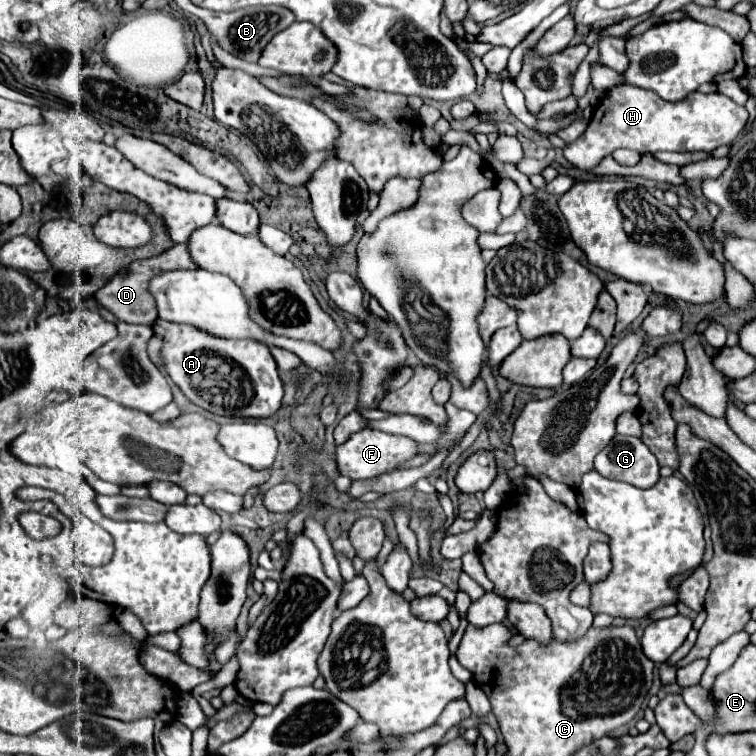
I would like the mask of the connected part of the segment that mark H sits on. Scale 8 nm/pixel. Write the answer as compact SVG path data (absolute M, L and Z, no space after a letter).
M623 84L609 90L608 94L603 99L603 115L593 115L587 131L563 151L565 159L583 171L593 169L603 157L619 147L635 149L639 153L713 151L721 145L733 143L749 119L745 107L733 103L721 93L705 95L693 91L683 101L667 103L653 91Z

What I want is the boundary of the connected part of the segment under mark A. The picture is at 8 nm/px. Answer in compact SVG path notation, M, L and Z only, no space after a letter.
M161 319L153 323L153 335L163 341L161 359L167 375L191 403L205 411L225 417L269 417L281 407L283 383L267 345L253 339L213 337L191 325Z

